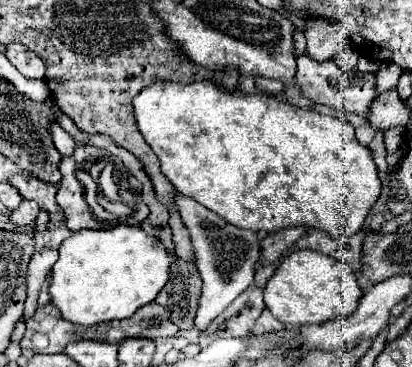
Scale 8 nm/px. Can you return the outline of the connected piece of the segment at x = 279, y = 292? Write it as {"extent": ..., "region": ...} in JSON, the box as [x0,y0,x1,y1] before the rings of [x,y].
{"extent":[264,250,362,328],"region":[[[316,250],[290,252],[264,288],[266,308],[286,328],[296,328],[304,324],[320,324],[326,320],[334,320],[336,316],[350,316],[360,296],[362,296],[362,290],[350,266],[340,262],[338,258],[326,256]]]}

